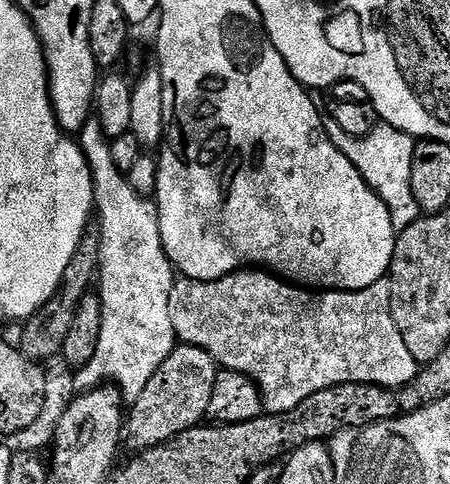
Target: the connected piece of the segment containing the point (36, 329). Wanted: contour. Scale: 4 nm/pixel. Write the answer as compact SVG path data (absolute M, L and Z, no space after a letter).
M89 230L84 233L82 242L70 258L70 266L66 266L66 274L62 274L62 282L58 290L43 306L27 320L23 321L24 333L18 339L20 353L26 358L37 362L47 362L52 356L59 356L63 353L66 334L70 334L70 325L74 322L74 314L78 314L78 302L89 295L91 286L94 284L94 277L97 275L99 262L100 233L96 230Z

